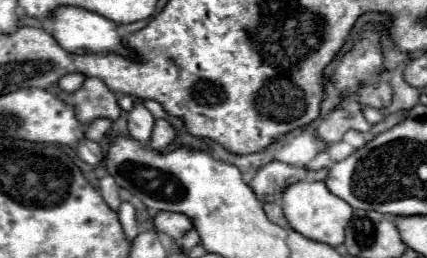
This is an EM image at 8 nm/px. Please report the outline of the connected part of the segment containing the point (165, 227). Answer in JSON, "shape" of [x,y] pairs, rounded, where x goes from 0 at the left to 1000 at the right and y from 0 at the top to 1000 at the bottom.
{"shape":[[[372,818],[358,849],[358,872],[372,903],[386,903],[419,934],[438,895],[452,888],[452,857],[429,833],[429,826],[396,826],[396,818]]]}

